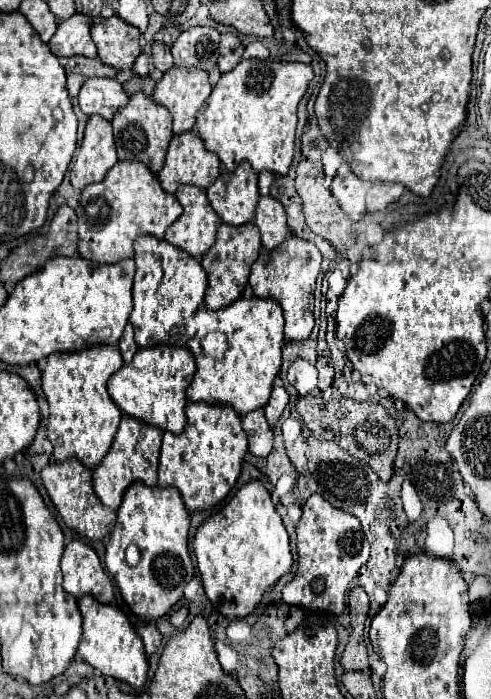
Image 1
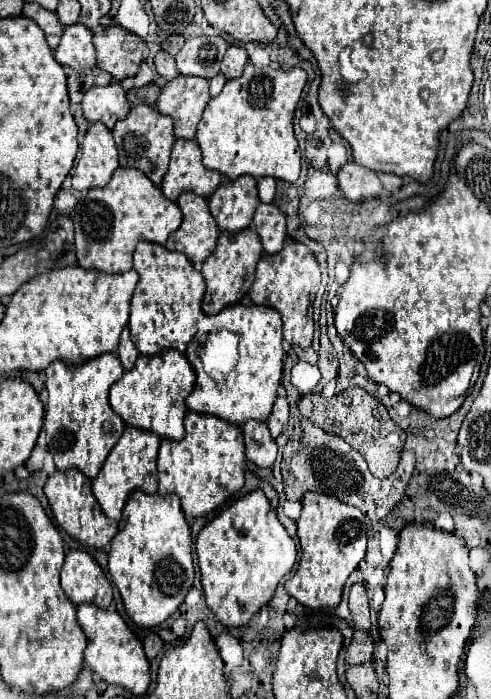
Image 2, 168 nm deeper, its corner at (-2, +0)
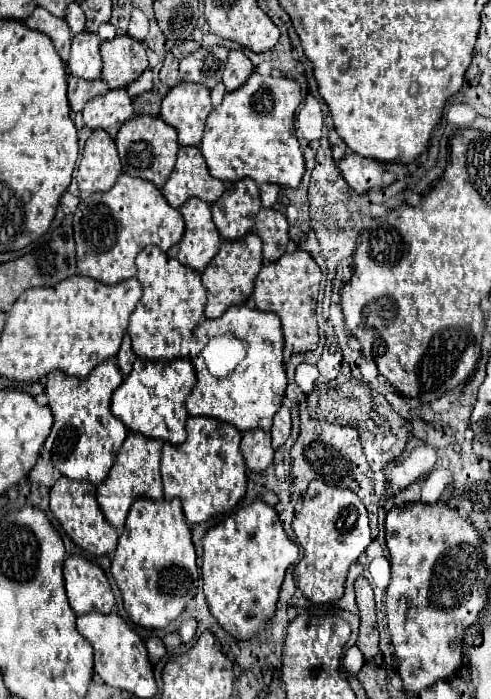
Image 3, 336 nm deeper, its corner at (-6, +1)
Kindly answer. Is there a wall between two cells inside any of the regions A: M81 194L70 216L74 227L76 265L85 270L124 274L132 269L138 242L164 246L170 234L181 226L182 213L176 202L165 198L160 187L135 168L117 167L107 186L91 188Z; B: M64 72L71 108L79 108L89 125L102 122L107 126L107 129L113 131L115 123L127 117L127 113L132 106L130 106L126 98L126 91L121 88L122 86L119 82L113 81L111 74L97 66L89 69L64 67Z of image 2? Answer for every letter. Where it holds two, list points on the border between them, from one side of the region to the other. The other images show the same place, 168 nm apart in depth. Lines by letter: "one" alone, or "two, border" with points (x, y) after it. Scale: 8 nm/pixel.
A: one
B: two, border (112, 81), (102, 85), (93, 85), (82, 96), (79, 107)

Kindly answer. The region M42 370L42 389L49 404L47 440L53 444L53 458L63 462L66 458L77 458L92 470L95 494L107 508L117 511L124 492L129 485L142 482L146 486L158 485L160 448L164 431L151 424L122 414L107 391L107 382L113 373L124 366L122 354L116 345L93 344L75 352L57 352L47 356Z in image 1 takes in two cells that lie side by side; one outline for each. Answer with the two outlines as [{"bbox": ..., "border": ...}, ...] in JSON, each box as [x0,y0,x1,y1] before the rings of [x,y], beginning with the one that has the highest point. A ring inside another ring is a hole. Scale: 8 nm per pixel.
[{"bbox":[42,344,124,470],"border":[[[93,344],[75,352],[57,352],[47,356],[42,370],[42,389],[49,404],[47,440],[53,444],[53,458],[63,462],[66,458],[77,458],[81,464],[94,470],[107,455],[119,428],[122,412],[107,391],[107,382],[113,373],[124,366],[122,354],[116,345]]]},{"bbox":[92,415,163,511],"border":[[[122,415],[109,452],[92,470],[95,494],[107,508],[117,511],[127,487],[135,482],[142,482],[151,487],[158,485],[158,466],[163,433],[161,428],[153,427],[133,416]]]}]

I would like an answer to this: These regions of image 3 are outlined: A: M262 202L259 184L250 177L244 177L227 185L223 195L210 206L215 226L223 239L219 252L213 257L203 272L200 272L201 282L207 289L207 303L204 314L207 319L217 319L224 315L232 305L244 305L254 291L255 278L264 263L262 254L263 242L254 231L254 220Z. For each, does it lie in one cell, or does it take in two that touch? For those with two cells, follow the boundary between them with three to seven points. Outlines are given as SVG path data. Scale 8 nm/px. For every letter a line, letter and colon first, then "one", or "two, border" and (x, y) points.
A: two, border (253, 231), (248, 231), (238, 238), (223, 240)

